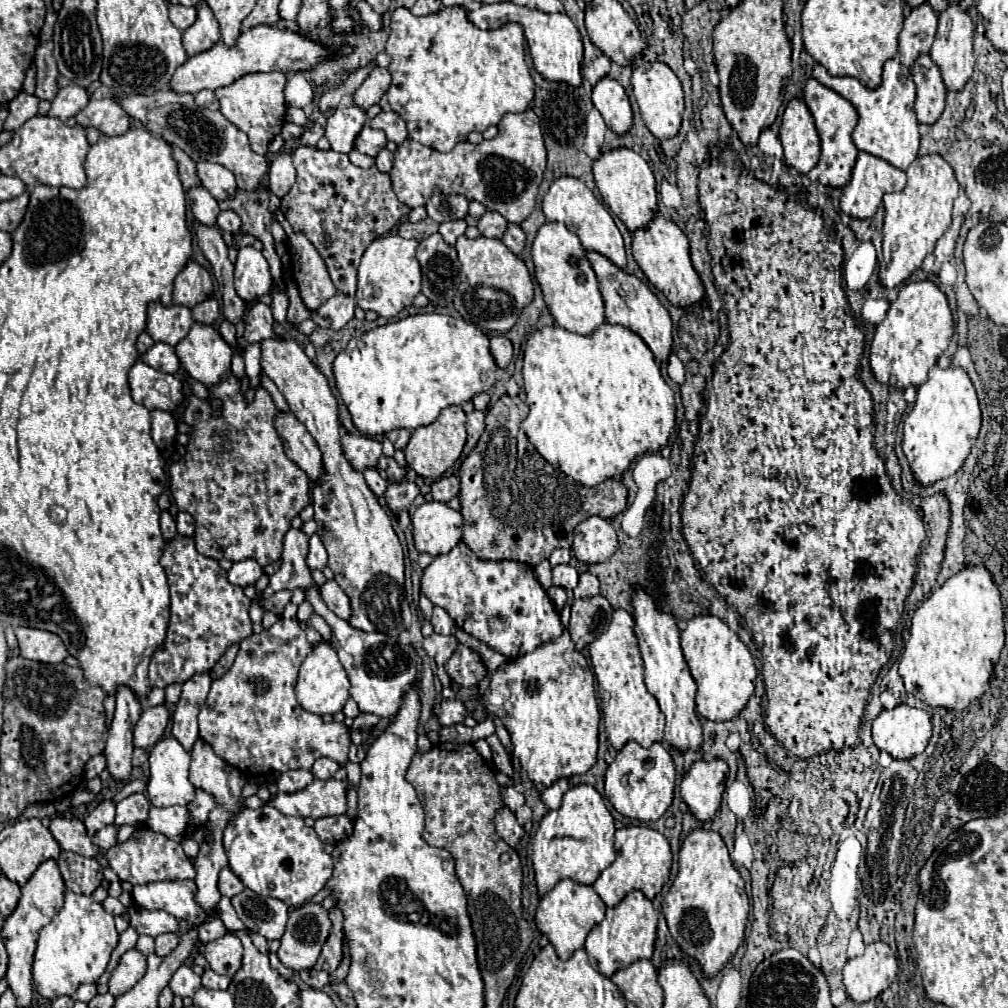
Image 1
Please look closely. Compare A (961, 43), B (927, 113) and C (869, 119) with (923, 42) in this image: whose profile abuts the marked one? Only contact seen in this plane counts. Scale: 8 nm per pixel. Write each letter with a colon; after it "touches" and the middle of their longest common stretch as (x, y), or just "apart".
A: touches (935, 33)
B: touches (917, 57)
C: touches (902, 62)

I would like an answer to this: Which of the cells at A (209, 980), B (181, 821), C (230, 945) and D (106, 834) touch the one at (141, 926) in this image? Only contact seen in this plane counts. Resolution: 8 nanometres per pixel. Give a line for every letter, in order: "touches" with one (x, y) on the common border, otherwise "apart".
A: apart
B: apart
C: apart
D: apart

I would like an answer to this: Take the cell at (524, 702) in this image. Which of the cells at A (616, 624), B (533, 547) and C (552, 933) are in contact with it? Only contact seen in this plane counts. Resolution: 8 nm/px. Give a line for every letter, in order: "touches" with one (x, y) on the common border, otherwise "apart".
A: touches (596, 693)
B: apart
C: apart

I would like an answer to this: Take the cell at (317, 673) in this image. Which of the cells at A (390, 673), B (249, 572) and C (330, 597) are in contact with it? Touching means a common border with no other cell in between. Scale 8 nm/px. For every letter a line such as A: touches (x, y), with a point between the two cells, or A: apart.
A: touches (343, 668)
B: apart
C: apart

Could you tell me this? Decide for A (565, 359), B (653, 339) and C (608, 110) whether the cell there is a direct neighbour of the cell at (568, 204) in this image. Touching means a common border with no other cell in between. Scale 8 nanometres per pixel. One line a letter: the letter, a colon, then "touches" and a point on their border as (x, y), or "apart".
A: apart
B: touches (607, 258)
C: apart

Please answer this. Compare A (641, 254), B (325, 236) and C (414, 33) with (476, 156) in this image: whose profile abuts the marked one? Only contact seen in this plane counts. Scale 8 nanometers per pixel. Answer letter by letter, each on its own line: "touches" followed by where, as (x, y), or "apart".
A: apart
B: touches (396, 194)
C: touches (434, 148)

